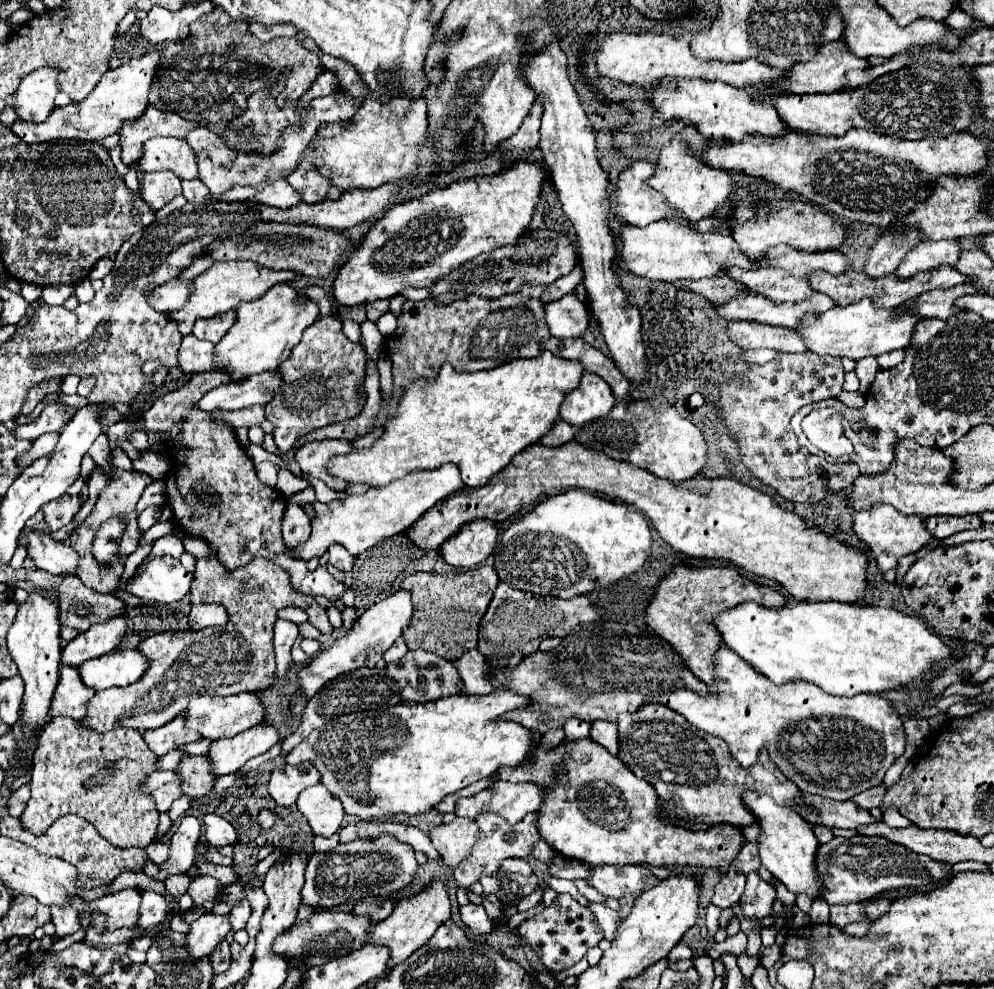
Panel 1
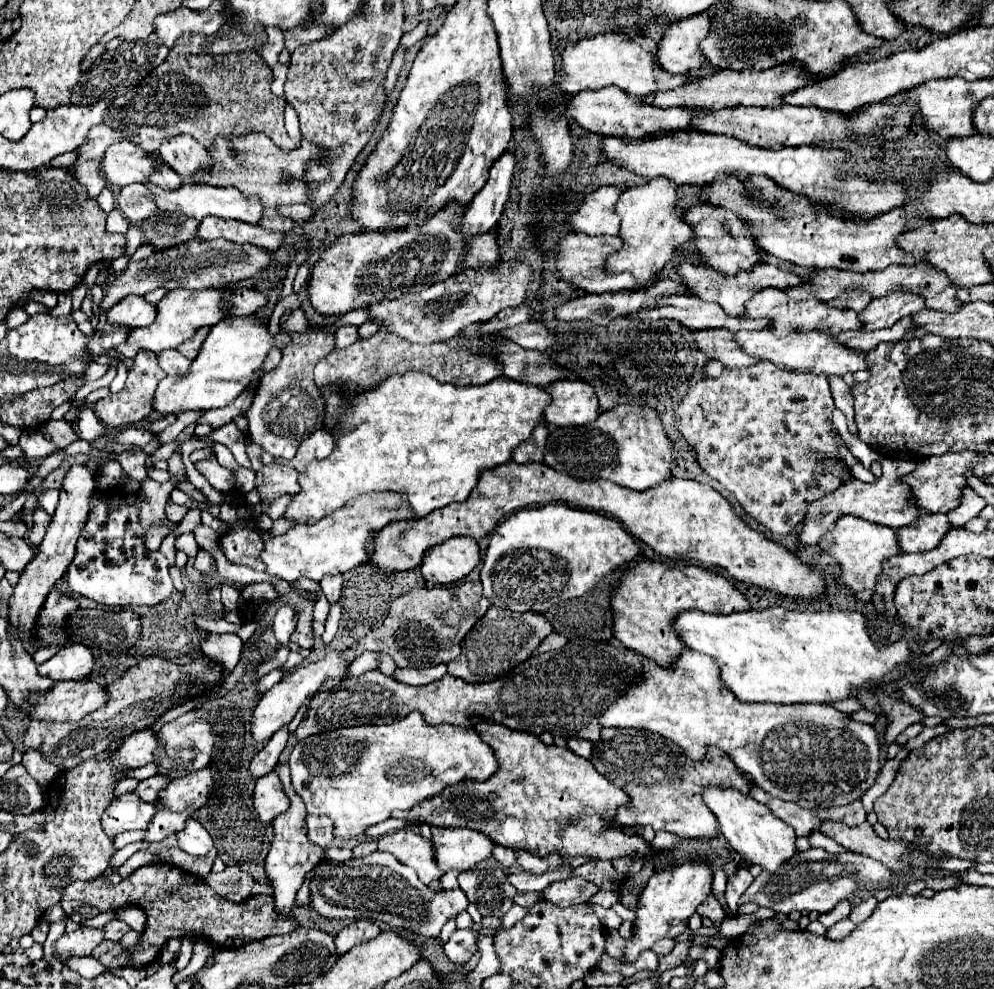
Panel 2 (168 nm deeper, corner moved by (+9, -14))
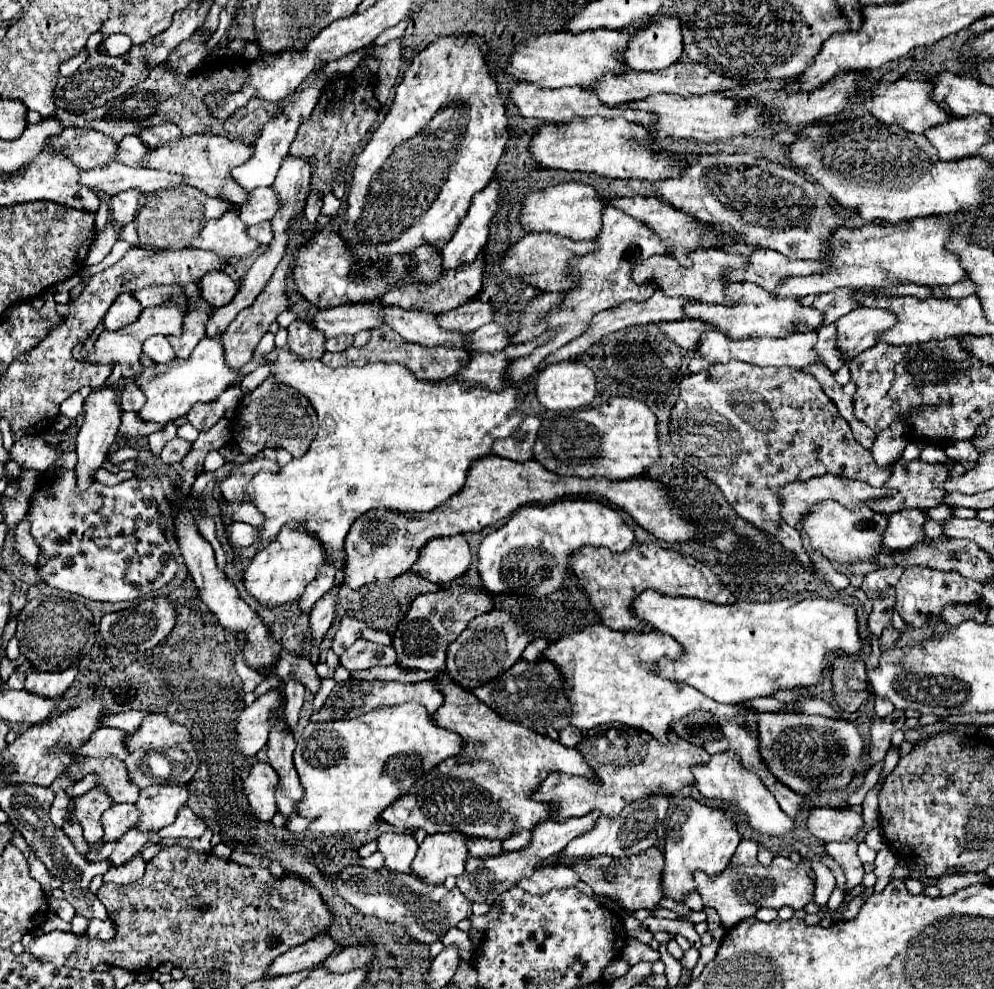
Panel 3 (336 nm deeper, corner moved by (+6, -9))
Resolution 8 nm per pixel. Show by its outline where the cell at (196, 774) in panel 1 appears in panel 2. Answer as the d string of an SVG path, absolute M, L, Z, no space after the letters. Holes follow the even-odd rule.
M154 775L154 777L148 777L148 779L140 781L138 787L134 789L134 795L138 795L138 799L144 799L148 803L154 803L156 797L158 797L158 791L162 791L166 785L168 785L168 779L166 777Z

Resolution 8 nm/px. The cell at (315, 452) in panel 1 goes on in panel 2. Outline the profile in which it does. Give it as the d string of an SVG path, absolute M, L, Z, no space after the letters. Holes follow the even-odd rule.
M280 463L264 465L260 471L256 471L256 491L260 499L278 499L286 493L294 495L300 491L298 471Z

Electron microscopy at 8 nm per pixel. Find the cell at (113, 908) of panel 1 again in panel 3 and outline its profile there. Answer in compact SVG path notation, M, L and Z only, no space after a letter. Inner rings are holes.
M53 930L49 934L39 936L31 946L29 952L35 954L41 962L51 962L55 966L63 966L83 942L89 942L85 934L73 934L73 932L61 932Z

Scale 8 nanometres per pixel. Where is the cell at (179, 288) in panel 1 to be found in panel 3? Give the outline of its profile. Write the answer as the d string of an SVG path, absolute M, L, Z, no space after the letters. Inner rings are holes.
M119 294L109 312L103 318L103 324L107 330L119 330L131 322L135 322L141 314L143 306L133 294Z

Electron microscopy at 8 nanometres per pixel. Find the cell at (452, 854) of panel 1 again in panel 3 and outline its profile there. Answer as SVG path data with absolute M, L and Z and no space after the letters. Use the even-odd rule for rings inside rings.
M385 832L377 838L379 852L385 856L385 866L399 872L411 872L417 840L411 832Z

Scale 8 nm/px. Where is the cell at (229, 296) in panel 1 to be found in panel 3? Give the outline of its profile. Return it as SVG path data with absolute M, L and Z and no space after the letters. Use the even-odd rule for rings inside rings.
M167 300L161 306L153 306L153 308L145 308L141 312L141 316L131 324L125 326L121 330L115 332L101 332L97 342L95 342L95 350L85 358L89 362L99 362L99 364L121 364L123 368L123 376L125 378L135 378L137 370L141 370L139 366L139 354L141 354L141 346L147 338L151 338L153 334L163 334L163 336L181 336L183 334L183 320L187 316L191 308L191 302L187 302L187 308L181 308L179 302L175 300Z

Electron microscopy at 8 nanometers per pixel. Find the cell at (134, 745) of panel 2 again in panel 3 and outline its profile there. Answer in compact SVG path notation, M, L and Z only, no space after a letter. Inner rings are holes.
M99 728L91 734L89 742L85 742L79 754L93 756L93 758L117 758L125 760L129 756L127 748L127 732L117 728Z

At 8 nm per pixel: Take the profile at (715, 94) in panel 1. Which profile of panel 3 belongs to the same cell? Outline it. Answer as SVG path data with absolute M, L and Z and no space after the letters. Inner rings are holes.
M517 84L511 90L511 98L517 104L517 108L521 110L521 114L525 118L539 118L545 122L569 122L573 118L593 118L593 116L601 116L601 118L625 118L629 122L641 124L645 128L657 124L657 116L653 112L645 112L645 110L629 110L629 108L613 108L607 106L603 102L599 102L599 96L595 94L595 90L583 90L579 86L565 86L565 88L557 88L557 90L547 90L547 88L539 88L535 84Z

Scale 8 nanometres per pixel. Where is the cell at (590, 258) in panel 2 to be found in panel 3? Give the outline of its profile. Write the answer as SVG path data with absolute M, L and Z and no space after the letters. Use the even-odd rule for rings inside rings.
M527 234L503 258L503 270L509 276L519 276L521 280L537 286L543 292L567 292L581 280L581 274L569 266L569 260L571 256L587 254L587 250L597 250L597 242L577 242L559 234Z

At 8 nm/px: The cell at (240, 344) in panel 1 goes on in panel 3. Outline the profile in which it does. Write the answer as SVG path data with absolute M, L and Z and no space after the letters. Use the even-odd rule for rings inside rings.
M221 334L203 338L189 358L175 358L175 362L167 364L167 372L163 364L153 366L151 370L143 370L137 378L141 390L147 396L143 410L139 410L141 420L165 424L179 416L185 416L195 402L211 402L217 400L229 386L237 384L243 378L243 372L227 366L225 350L221 342Z

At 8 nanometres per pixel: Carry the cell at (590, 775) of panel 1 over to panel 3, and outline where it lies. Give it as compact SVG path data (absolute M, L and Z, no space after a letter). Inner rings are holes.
M447 674L439 678L439 690L445 692L441 710L433 714L435 722L463 736L467 746L459 758L441 762L427 778L415 782L415 790L391 804L381 818L399 830L423 828L427 834L459 830L467 836L505 840L523 830L533 832L537 824L555 816L555 802L537 802L533 794L551 772L583 776L595 782L595 772L577 748L567 748L549 736L535 734L517 722L499 718L487 704L471 692L457 686Z

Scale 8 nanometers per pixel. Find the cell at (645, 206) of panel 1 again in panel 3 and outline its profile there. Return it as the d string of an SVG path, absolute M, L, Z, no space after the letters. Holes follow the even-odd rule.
M567 182L531 194L521 210L521 224L529 232L557 232L573 240L593 240L603 228L601 216L605 204L605 196L601 196L593 186L583 182Z

